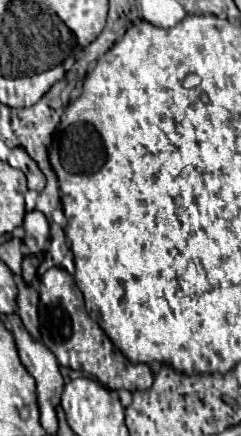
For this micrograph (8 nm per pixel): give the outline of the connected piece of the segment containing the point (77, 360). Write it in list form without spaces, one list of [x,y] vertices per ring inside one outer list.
[[[51,267],[41,277],[41,283],[39,283],[39,331],[41,331],[41,343],[55,353],[61,366],[72,370],[83,370],[93,377],[101,377],[101,383],[111,390],[125,388],[130,392],[141,391],[153,383],[154,374],[145,363],[129,365],[125,355],[121,355],[121,351],[115,349],[115,345],[105,335],[105,331],[99,325],[93,325],[91,317],[85,311],[81,291],[77,289],[73,277],[61,267]]]

